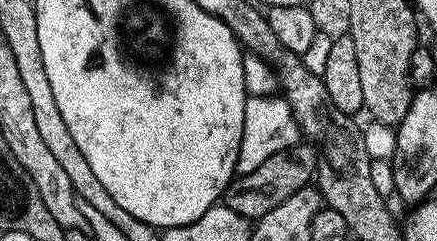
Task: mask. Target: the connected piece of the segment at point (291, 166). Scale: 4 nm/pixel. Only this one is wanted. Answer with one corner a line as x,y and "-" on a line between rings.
300,142
291,148
273,154
257,166
257,170
249,170
244,176
236,175
235,179
227,185
225,203
229,210
247,217
254,222
259,217
269,214
269,210
281,206
285,198
297,194
297,190
308,187
317,172
317,152
310,143

